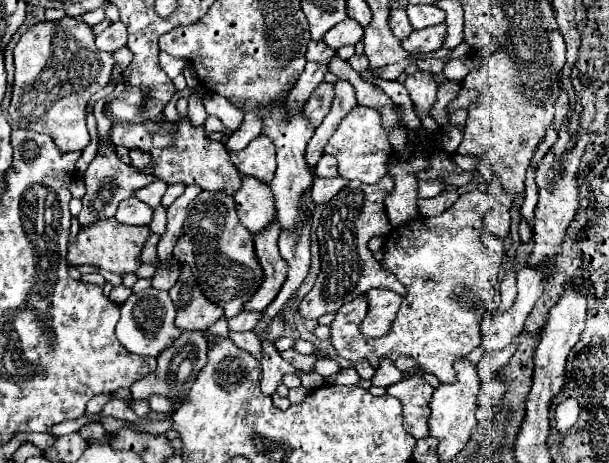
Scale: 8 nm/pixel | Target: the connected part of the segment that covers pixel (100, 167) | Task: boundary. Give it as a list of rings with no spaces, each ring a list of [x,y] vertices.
[[[98,142],[98,150],[96,150],[96,156],[94,160],[90,162],[86,174],[84,174],[84,182],[86,182],[86,194],[82,198],[82,212],[78,214],[78,220],[80,220],[80,226],[84,224],[90,224],[90,222],[96,222],[100,218],[110,218],[116,214],[116,208],[122,200],[130,198],[134,192],[138,192],[142,186],[150,184],[154,180],[152,174],[144,174],[144,172],[138,172],[134,170],[132,166],[124,164],[118,156],[116,156],[116,146],[114,144],[104,144],[104,142]]]

